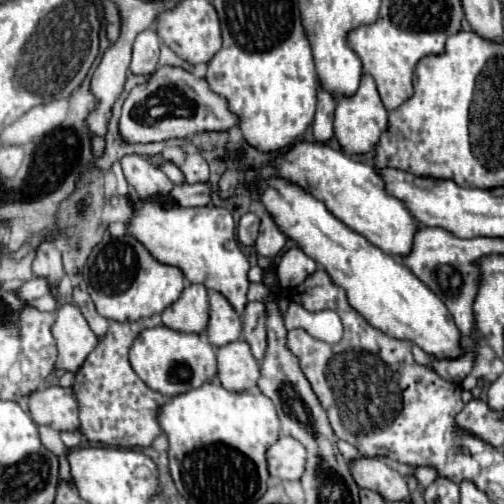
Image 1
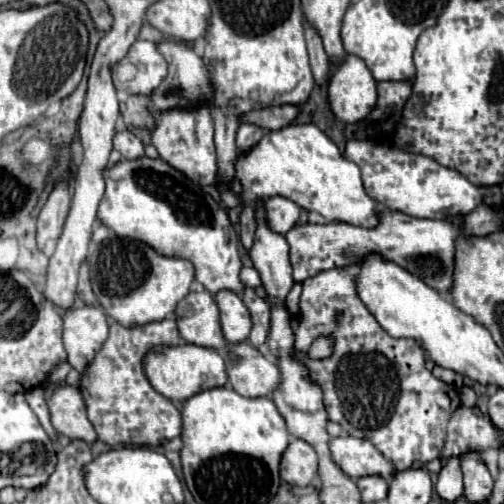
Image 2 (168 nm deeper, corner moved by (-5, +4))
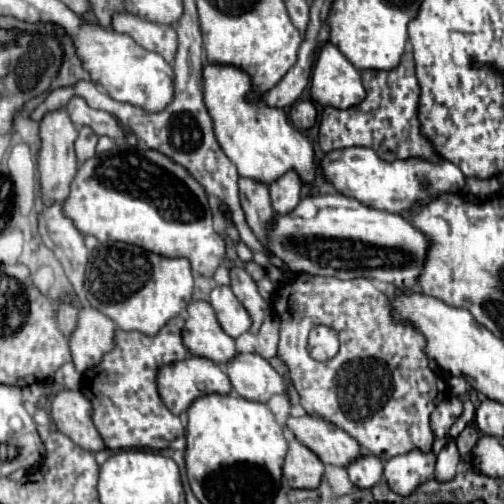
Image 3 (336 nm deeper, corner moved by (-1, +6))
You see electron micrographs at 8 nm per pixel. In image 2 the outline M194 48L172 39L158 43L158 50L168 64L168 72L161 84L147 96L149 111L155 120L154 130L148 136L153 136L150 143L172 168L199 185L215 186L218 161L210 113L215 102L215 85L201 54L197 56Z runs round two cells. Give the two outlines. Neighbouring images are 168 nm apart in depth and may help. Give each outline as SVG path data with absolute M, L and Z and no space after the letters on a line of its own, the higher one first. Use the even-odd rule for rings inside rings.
M172 39L158 43L158 50L168 64L168 72L163 81L155 90L148 94L149 111L151 116L171 110L194 111L196 108L214 107L215 85L209 75L209 69L205 66L201 54L195 54L195 46L187 45Z
M210 107L196 108L194 111L171 110L154 116L155 127L148 136L150 143L157 148L159 157L187 179L199 185L215 186L218 182L218 161L214 145L214 124Z

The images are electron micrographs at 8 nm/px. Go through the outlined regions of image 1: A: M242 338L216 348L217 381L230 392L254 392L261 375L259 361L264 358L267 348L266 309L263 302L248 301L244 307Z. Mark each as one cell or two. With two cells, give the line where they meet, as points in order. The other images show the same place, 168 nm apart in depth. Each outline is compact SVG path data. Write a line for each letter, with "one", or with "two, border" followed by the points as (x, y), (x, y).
A: two, border (241, 338), (249, 346), (251, 354), (258, 361)

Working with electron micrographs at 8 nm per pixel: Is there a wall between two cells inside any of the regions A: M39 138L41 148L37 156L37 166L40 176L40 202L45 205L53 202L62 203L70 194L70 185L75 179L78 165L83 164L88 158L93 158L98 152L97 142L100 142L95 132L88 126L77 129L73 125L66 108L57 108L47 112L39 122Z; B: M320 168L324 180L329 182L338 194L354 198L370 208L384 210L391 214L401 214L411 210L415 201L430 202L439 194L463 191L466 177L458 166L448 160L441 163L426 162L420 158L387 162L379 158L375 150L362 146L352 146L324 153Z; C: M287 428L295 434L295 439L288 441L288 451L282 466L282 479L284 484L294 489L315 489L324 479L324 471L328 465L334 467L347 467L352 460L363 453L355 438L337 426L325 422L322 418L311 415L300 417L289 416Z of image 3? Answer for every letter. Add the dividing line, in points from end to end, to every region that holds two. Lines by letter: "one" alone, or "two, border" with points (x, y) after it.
A: two, border (78, 129), (74, 142), (74, 151), (78, 164)
B: one
C: two, border (295, 439), (305, 445), (326, 466)

